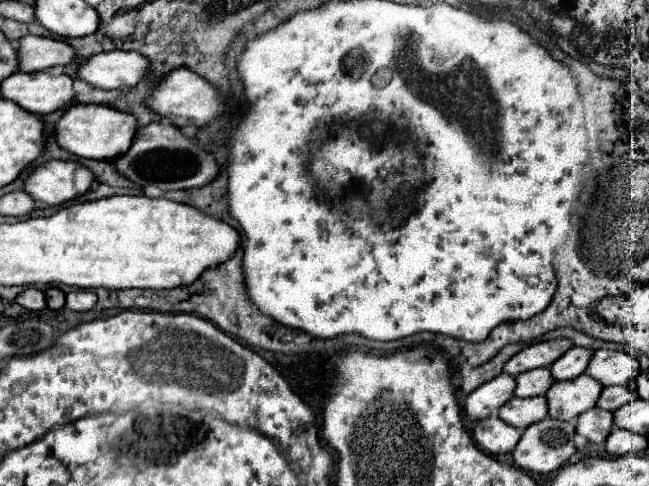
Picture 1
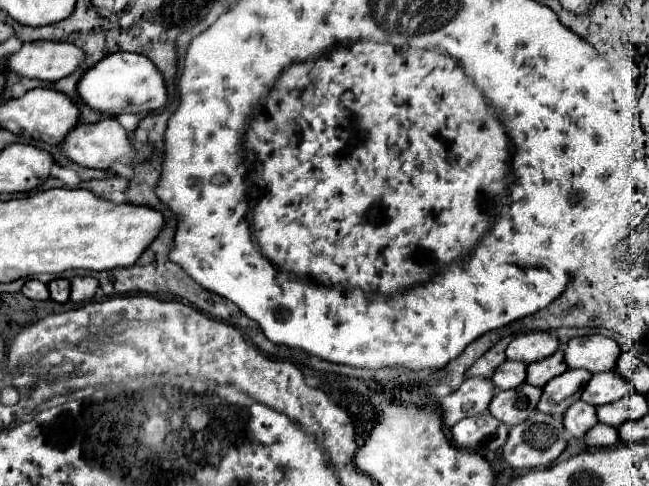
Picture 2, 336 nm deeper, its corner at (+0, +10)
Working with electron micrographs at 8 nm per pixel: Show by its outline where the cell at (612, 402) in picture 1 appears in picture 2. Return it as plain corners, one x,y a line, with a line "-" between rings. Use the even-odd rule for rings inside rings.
615,371
595,373
591,377
591,381
585,385
585,389
581,393
581,401
599,407
599,405
605,405
605,403
613,403
613,401
625,397
631,391
633,391
631,383
625,381

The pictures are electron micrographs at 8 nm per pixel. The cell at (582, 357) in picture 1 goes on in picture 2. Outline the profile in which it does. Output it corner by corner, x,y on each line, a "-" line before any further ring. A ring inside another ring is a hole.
557,351
543,361
535,361
527,365
527,383
543,387
549,379
561,375
563,371
567,371
567,365
563,361
563,351

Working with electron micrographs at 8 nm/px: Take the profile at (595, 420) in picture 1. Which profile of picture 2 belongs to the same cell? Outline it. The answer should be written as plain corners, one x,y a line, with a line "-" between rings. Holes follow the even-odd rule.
575,401
563,415
563,427
571,437
583,437
595,423
595,407
583,401

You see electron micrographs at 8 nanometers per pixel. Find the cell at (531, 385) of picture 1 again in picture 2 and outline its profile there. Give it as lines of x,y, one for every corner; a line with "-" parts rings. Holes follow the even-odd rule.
503,361
503,365
499,365
491,377
493,385
501,391
501,389
515,389
515,385
521,385
527,377
527,365
521,361

